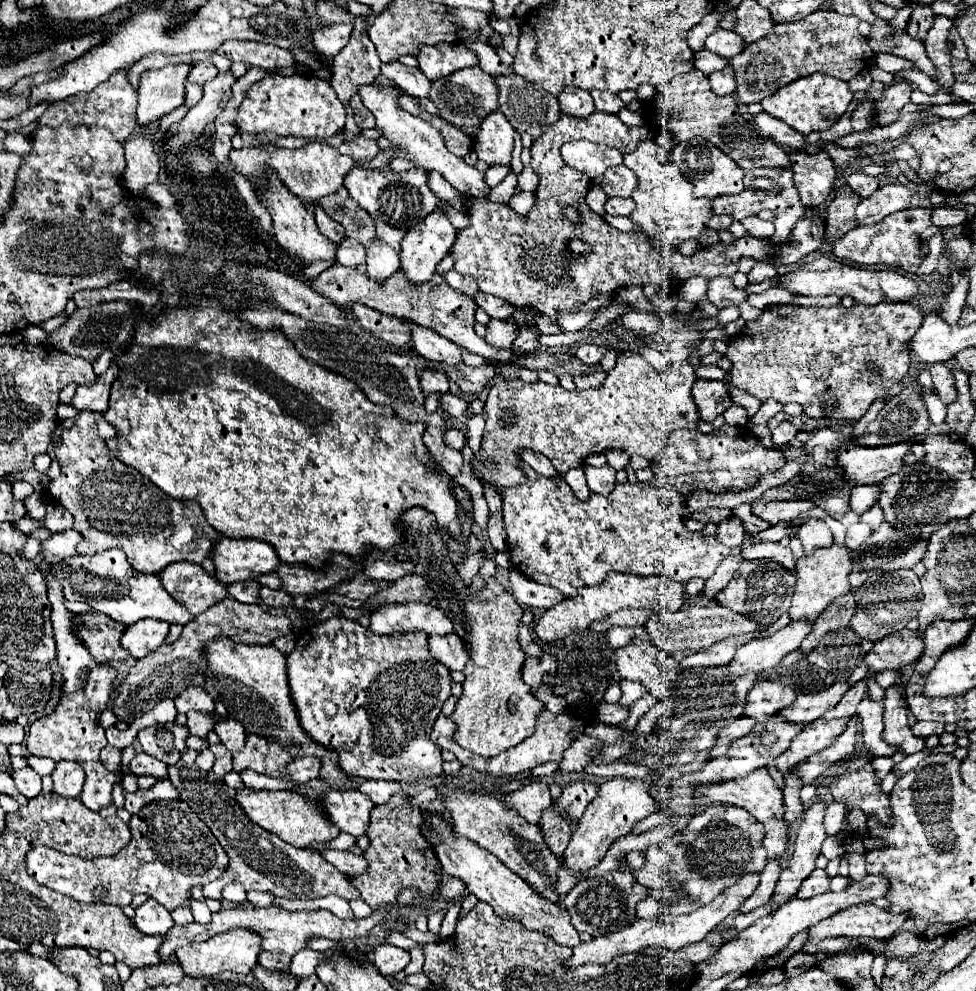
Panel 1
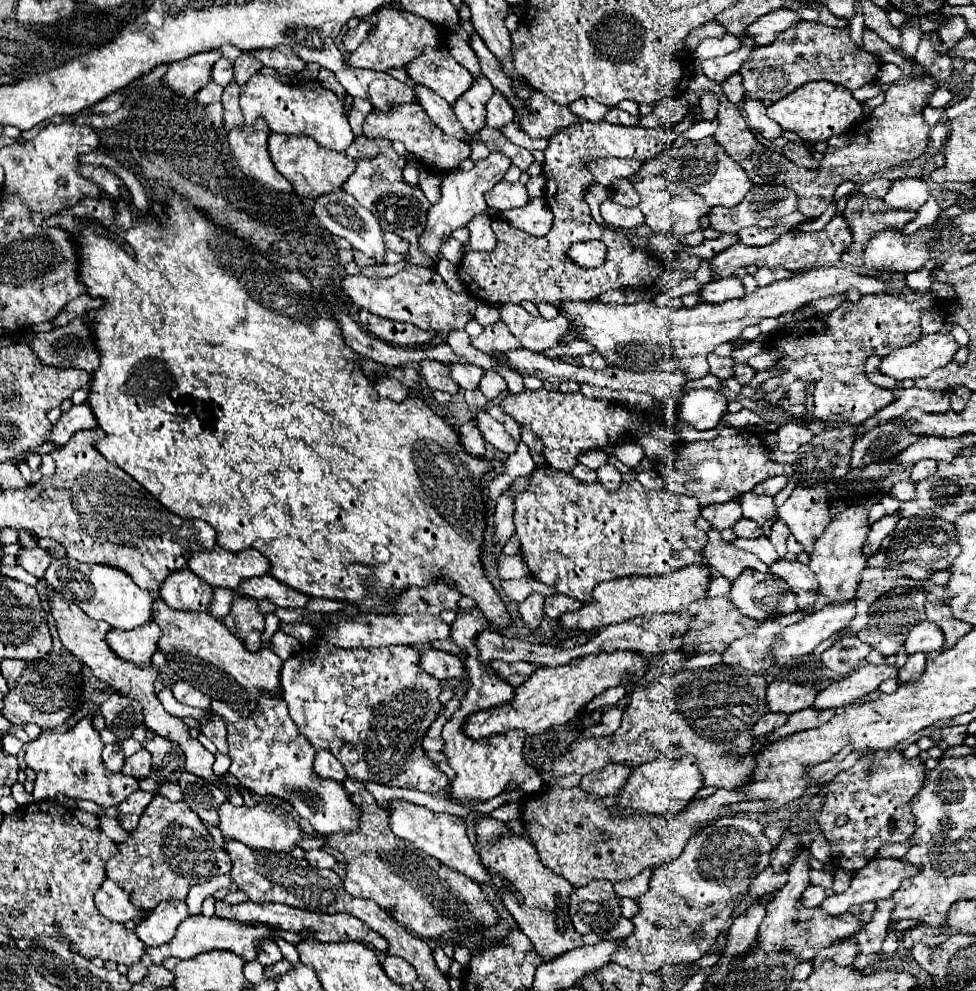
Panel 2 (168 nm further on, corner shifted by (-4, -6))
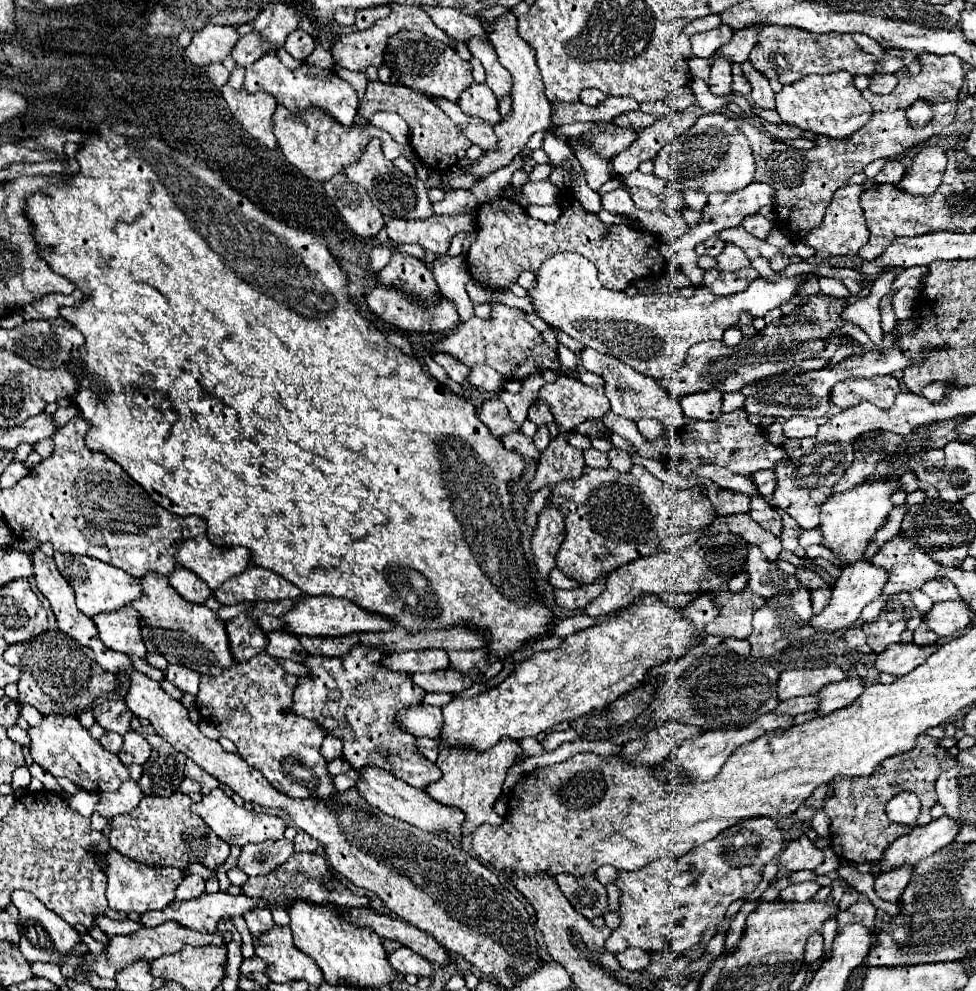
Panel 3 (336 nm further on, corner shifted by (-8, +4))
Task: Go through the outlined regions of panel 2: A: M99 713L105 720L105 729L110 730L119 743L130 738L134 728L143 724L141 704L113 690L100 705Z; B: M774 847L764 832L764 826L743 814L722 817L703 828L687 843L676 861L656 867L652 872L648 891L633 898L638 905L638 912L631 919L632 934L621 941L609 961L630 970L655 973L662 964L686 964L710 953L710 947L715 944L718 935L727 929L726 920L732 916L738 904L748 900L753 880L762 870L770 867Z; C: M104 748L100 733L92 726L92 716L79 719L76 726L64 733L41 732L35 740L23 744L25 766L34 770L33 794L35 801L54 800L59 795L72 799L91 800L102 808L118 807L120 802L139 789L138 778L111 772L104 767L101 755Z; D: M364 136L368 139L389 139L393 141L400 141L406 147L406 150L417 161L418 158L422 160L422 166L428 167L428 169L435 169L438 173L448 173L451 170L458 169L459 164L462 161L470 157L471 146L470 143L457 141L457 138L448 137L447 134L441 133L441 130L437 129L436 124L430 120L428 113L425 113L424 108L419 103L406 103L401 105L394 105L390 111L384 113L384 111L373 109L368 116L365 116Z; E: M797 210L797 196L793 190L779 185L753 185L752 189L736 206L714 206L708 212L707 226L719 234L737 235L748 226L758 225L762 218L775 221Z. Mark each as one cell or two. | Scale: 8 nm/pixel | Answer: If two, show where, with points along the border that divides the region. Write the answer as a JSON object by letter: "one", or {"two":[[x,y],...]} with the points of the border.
{"A":"one","B":"one","C":"one","D":"one","E":"one"}

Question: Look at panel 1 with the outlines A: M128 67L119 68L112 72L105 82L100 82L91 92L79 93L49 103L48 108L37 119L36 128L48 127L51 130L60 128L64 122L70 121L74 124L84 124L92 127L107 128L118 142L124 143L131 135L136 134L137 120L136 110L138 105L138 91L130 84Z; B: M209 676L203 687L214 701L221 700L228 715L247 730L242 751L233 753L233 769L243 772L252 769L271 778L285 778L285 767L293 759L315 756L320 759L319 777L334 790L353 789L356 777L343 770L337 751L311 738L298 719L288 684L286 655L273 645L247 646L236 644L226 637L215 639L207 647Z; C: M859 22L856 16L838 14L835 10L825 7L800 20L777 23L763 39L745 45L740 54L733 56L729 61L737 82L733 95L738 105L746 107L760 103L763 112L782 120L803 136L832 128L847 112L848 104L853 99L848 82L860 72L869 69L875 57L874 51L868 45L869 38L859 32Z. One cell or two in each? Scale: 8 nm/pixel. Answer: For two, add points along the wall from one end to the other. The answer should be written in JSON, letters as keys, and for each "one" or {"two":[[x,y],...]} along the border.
{"A":"one","B":{"two":[[247,732],[250,731],[261,735],[265,739],[277,743],[293,758]]},"C":{"two":[[847,82],[844,79],[839,79],[822,71],[815,71],[783,85],[758,102]]}}

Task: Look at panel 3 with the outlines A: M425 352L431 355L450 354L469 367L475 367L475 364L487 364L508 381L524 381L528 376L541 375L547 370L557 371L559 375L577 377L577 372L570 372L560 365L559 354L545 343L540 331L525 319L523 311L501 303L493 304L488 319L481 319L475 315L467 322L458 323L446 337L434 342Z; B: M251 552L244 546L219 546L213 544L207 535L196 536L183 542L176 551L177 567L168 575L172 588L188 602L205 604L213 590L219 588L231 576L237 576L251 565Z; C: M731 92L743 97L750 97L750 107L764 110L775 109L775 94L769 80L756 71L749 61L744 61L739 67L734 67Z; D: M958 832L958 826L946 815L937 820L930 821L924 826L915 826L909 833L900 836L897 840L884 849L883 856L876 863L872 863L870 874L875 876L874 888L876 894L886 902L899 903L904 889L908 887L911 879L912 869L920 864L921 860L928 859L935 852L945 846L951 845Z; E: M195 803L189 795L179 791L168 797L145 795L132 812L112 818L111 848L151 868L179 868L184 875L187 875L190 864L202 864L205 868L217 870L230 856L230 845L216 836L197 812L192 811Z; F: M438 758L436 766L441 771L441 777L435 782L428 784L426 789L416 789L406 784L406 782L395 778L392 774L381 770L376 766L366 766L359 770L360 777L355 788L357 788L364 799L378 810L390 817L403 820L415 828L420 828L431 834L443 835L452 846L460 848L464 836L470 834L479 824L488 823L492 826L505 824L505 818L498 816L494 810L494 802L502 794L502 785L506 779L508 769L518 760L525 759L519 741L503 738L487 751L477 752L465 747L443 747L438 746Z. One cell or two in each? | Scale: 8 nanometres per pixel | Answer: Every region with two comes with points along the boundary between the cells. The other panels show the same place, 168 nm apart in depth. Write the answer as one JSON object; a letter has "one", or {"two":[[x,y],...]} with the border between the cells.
{"A":"one","B":{"two":[[178,566],[184,566],[193,571],[212,591]]},"C":{"two":[[739,66],[750,86],[749,95]]},"D":{"two":[[911,869],[907,865],[903,865],[894,870],[883,871],[875,877]]},"E":"one","F":{"two":[[425,789],[437,801],[455,806],[464,814],[461,823],[462,837]]}}

